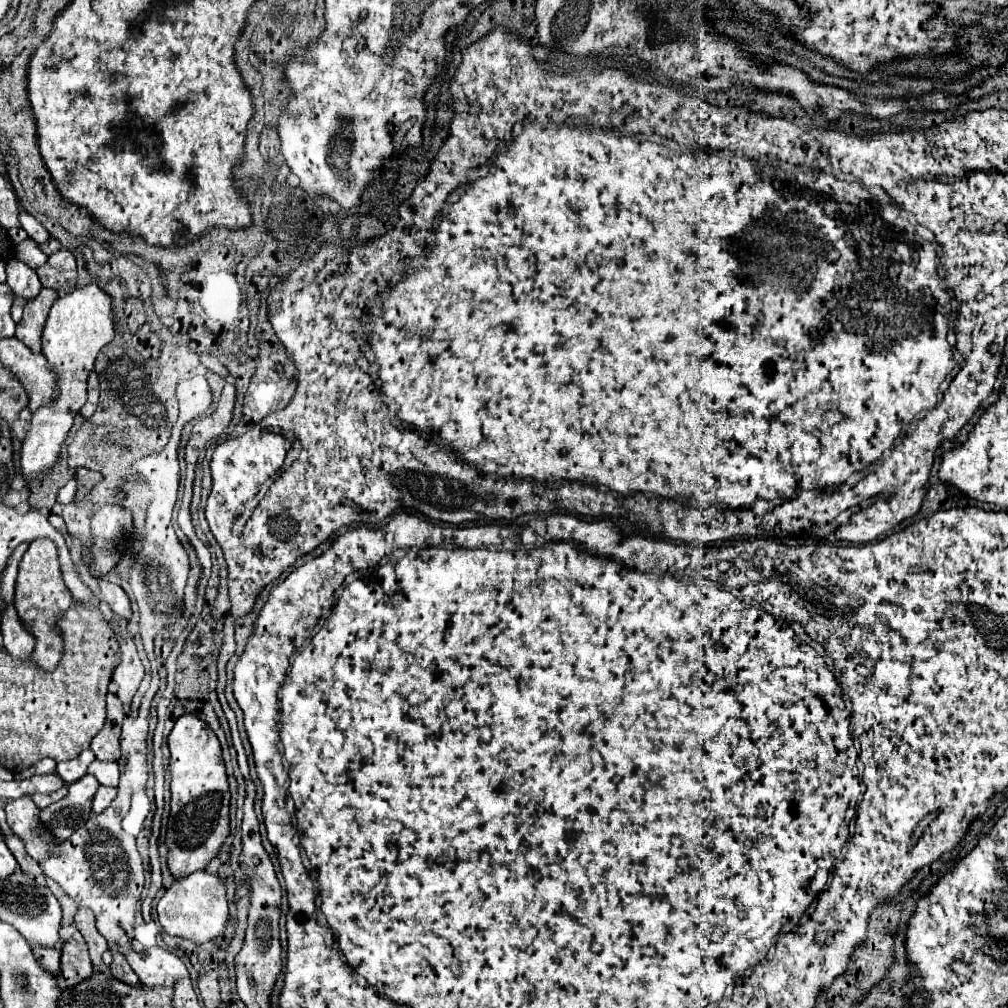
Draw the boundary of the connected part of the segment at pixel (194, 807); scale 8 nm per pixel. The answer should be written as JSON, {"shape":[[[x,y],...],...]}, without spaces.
{"shape":[[[185,713],[175,721],[169,733],[171,749],[171,815],[167,823],[169,869],[175,879],[187,877],[191,871],[205,869],[221,851],[229,835],[229,783],[221,757],[221,743],[213,729],[193,713]]]}

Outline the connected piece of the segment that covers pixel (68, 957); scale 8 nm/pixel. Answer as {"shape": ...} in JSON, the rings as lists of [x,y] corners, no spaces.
{"shape":[[[75,931],[73,937],[63,945],[61,975],[67,983],[67,987],[75,987],[77,983],[85,981],[91,973],[93,973],[93,965],[89,959],[89,951],[85,947],[81,933]]]}

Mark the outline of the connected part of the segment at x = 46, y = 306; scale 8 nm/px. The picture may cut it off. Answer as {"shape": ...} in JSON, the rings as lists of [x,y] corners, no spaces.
{"shape":[[[43,289],[35,299],[27,301],[23,319],[17,323],[15,337],[19,341],[23,341],[33,353],[41,353],[43,325],[47,321],[49,309],[51,309],[55,299],[57,299],[57,291],[55,289]]]}

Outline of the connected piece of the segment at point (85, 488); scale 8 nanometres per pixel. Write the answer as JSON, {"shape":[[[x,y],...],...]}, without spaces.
{"shape":[[[81,467],[81,469],[77,469],[77,473],[75,473],[75,477],[77,477],[77,481],[79,481],[79,485],[77,485],[77,497],[75,497],[75,501],[83,501],[85,499],[85,495],[103,479],[103,475],[101,473],[97,473],[97,471],[91,471],[91,469],[85,469],[85,467]]]}

